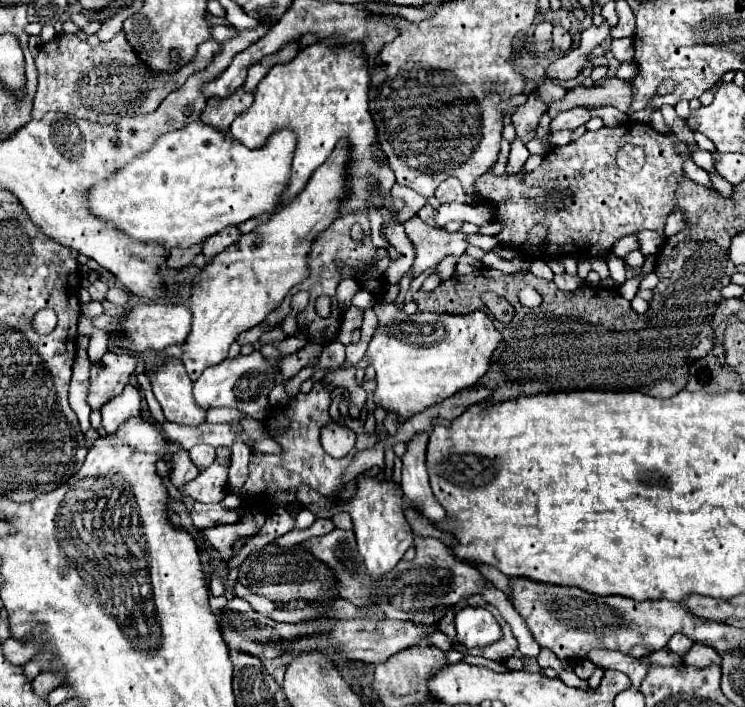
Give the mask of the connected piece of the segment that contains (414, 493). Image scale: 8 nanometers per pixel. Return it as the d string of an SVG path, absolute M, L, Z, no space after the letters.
M421 432L413 440L407 442L407 452L403 456L403 480L401 490L405 498L417 506L417 510L431 520L433 524L441 524L447 520L445 508L435 500L429 484L429 474L425 468L425 448L427 448L427 434Z

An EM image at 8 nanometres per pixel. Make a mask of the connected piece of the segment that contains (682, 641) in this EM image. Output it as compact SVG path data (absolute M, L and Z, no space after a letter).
M677 634L677 636L673 636L671 640L669 640L669 644L667 644L667 648L671 650L671 652L675 652L677 656L685 656L687 654L687 650L693 646L693 640L689 640L687 636L681 636L681 634Z

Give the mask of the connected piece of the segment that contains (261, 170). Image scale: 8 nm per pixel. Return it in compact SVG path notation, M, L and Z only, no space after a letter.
M191 122L185 128L165 132L153 142L149 152L135 156L133 162L119 168L113 178L95 184L95 188L85 194L87 208L97 218L115 224L131 240L159 242L169 252L173 248L189 248L227 226L237 226L263 212L275 212L279 194L283 192L285 182L289 182L293 150L295 134L289 130L279 130L263 148L249 150L243 144L233 142L229 132L219 132L207 124Z

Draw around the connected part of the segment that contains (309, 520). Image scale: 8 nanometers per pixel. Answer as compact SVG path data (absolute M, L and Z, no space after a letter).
M303 508L303 510L295 516L295 528L297 528L297 530L305 530L305 528L309 528L313 522L315 522L315 516L313 516L307 508Z

